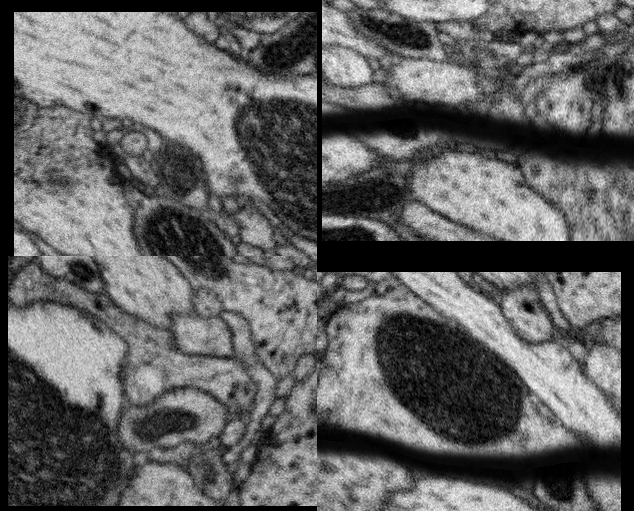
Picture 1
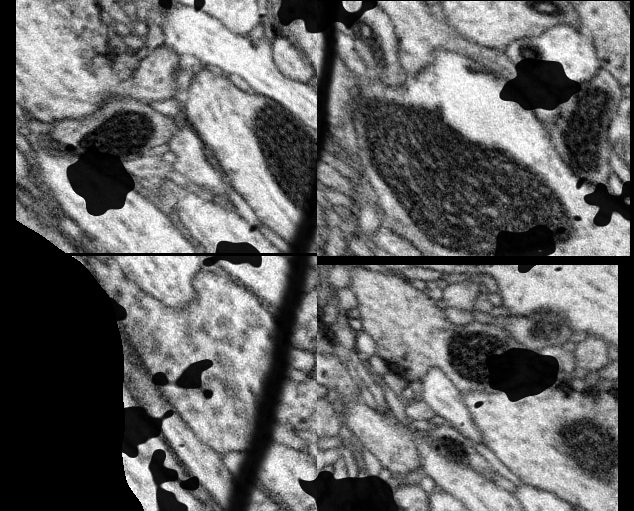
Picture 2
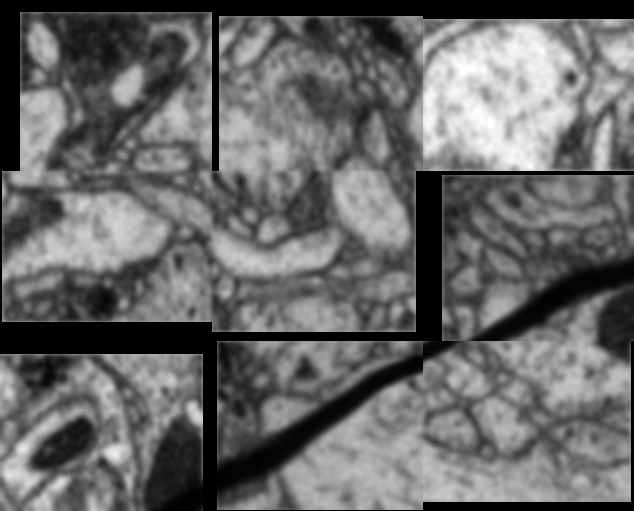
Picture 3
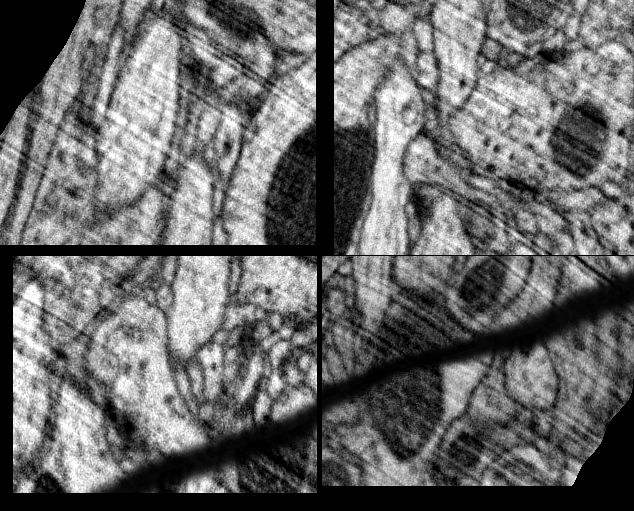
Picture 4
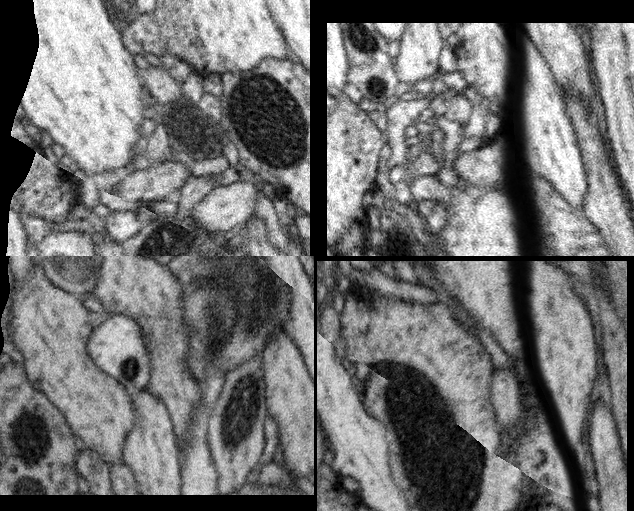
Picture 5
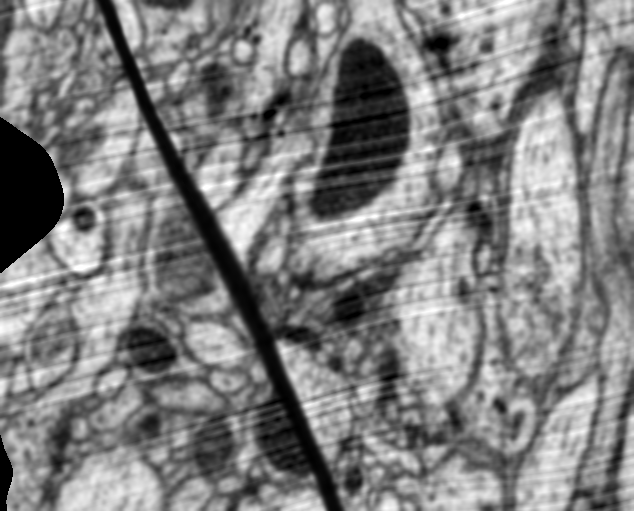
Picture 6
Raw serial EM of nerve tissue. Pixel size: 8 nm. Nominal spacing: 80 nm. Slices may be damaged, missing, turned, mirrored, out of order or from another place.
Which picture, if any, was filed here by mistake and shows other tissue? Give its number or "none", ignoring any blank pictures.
3

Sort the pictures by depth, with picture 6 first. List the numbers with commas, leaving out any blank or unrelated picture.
6, 5, 4, 1, 2

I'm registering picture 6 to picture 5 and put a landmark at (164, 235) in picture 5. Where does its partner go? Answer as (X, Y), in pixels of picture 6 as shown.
(145, 358)

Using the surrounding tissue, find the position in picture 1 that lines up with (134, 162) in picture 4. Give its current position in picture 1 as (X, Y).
(409, 505)

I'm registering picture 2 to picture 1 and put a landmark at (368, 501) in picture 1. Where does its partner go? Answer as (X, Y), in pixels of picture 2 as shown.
(208, 328)

